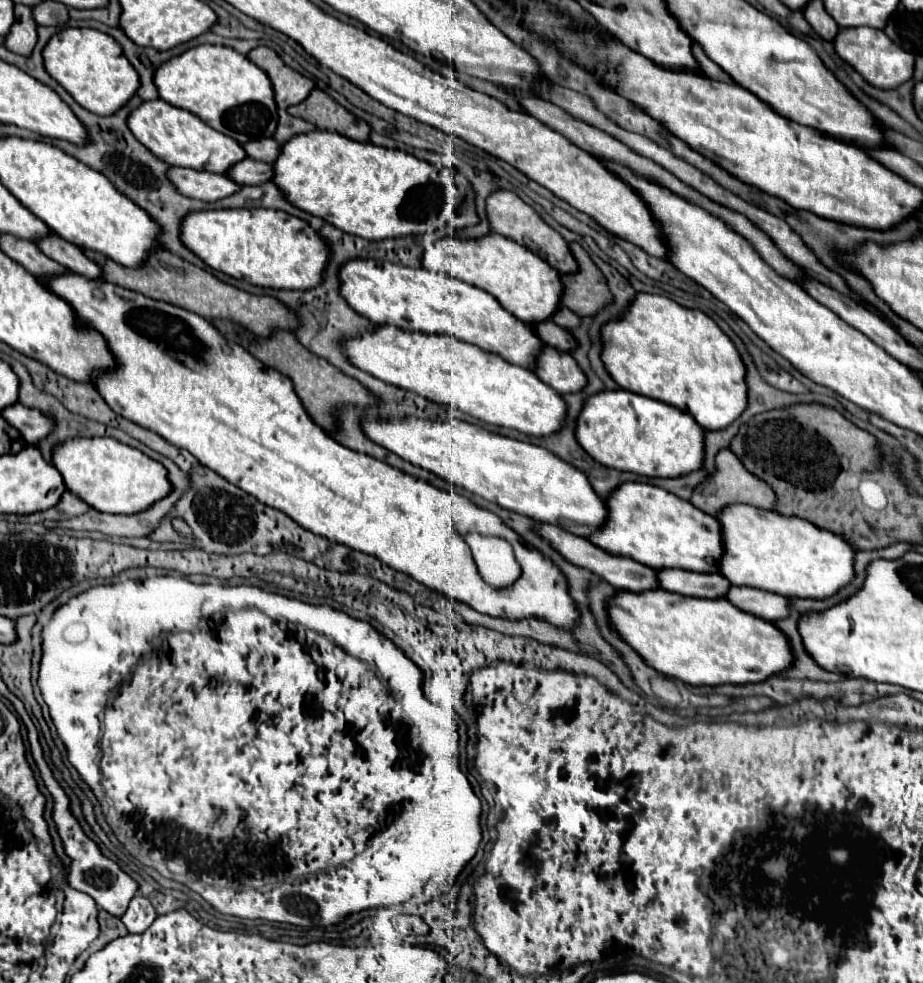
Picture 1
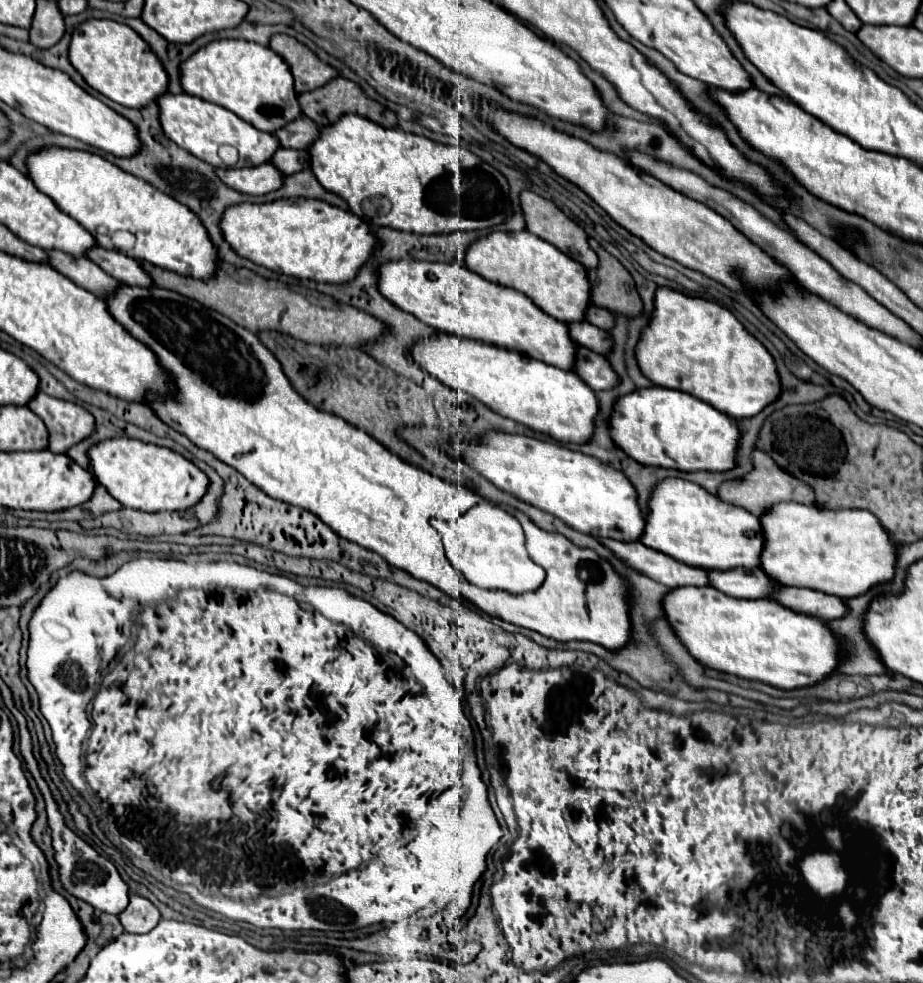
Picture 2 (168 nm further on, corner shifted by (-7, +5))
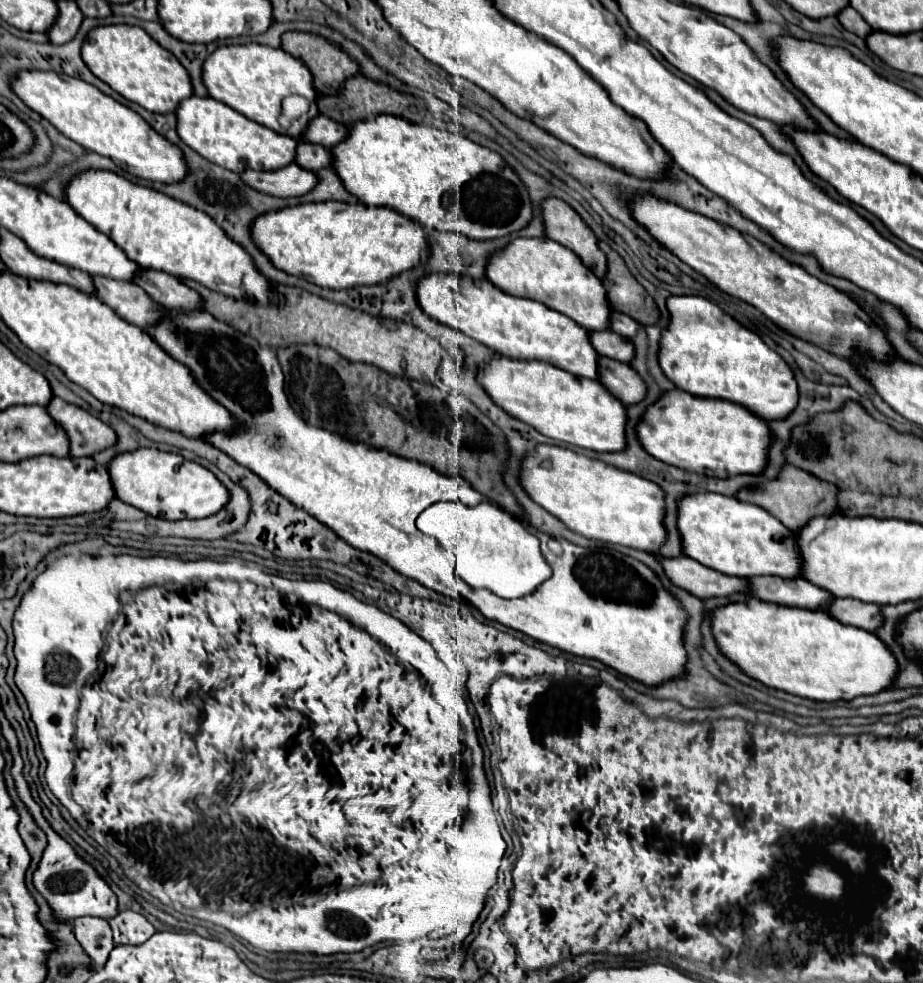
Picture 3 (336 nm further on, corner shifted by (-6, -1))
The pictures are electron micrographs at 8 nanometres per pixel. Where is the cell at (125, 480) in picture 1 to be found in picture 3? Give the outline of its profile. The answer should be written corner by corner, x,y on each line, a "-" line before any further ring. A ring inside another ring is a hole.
138,448
134,452
118,454
110,462
110,476
116,496
122,502
158,518
206,518
228,502
226,486
208,468
186,460
180,454
160,452
158,448

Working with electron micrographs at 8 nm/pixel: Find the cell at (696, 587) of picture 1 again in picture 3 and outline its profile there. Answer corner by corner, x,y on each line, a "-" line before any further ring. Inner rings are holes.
756,576
750,578
750,594
758,596
764,602
776,602
798,608
820,610
828,598
834,598
828,590
818,588
816,584
804,578
772,578
772,576

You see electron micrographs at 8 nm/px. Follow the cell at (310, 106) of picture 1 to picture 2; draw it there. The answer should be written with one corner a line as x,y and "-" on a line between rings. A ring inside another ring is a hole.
335,78
313,92
301,94
299,106
301,106
301,112
319,126
333,124
335,120
339,120
349,112
369,118
375,124
385,122
383,106
365,98
365,94
345,78

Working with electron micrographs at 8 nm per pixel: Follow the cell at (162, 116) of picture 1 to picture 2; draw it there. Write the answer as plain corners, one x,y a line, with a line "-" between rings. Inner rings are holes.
185,92
183,94
163,94
157,98
157,106
159,106
161,128
163,128
165,136
169,136
169,140
173,140
177,146
185,148
199,160
207,160
207,164
213,164
217,168
221,168
221,166
225,168
225,164
221,162
221,158
217,154
221,144
229,144
229,146
237,148
239,160
235,166
257,166
257,164
269,162
273,152
279,148
277,138
273,134
259,132
251,124
237,118
233,112
229,112
217,104
205,102
201,98
189,96

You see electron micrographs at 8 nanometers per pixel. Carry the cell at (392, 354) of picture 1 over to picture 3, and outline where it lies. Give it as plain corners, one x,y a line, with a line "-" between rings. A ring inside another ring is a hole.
496,356
484,366
480,384
500,408
544,436
596,452
620,452
626,448
626,406
598,380
568,374
556,366
548,366
548,362

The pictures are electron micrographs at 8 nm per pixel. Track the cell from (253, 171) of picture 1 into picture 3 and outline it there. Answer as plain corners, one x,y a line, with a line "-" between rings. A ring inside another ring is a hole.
300,142
296,150
296,164
306,170
318,172
320,168
326,168
332,164
332,152
330,148
324,148
320,144

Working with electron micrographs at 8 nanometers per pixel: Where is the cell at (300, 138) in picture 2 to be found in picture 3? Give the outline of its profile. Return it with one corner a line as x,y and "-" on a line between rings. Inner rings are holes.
320,114
308,124
308,132
304,132
302,140
332,148
332,146
340,144
346,136
348,136
348,126
344,126
344,130
342,130
342,124
334,122
332,118
324,118
324,114

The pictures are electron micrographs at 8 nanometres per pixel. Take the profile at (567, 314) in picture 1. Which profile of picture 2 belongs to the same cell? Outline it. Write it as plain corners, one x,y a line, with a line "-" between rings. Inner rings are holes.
593,304
585,310
585,320
597,328
603,328
603,330
613,328
613,314
609,310
593,306

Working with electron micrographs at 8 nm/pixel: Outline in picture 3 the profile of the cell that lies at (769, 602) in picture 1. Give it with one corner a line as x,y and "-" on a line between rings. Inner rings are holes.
834,598
828,612
834,618
838,618
842,624
852,624
868,632
878,630
884,622
884,616
878,604
868,604
852,598

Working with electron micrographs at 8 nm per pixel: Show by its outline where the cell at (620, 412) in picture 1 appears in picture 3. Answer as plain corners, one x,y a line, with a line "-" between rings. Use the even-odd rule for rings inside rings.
678,388
664,392
638,424
638,438
648,454
666,464
716,478
736,474
760,474
768,466
772,432
768,422
740,404
728,400
698,398

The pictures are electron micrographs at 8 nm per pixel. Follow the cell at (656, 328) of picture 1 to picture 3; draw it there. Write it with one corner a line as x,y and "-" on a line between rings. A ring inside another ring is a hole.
672,296
668,298
668,310
672,312
672,320
668,328
662,332
658,360
664,374
680,390
686,390
694,396
722,398
722,400
736,402
768,422
786,418
796,408
798,384
792,368
784,362
780,354
770,350
756,332
744,328
732,316
724,314
714,302
700,296

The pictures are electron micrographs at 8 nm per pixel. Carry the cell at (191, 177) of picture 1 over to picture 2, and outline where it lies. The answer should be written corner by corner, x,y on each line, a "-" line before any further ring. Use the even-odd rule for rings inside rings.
261,164
261,166
251,166
251,168
217,168
217,176
229,184
229,188
249,194
249,196
259,196
273,192
281,186
283,174
273,168
271,164

